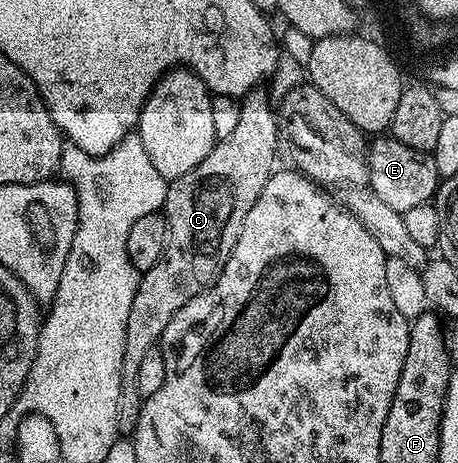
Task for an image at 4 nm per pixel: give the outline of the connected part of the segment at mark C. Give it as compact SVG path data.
M263 88L252 89L241 97L237 127L224 140L217 140L216 145L182 178L171 181L162 209L168 220L168 241L166 250L149 272L143 273L140 285L134 294L134 302L130 302L130 318L126 318L126 342L122 350L122 370L120 371L120 389L118 390L118 414L116 415L116 431L120 434L131 434L138 426L138 414L142 397L138 390L138 362L146 355L146 350L157 347L162 330L170 323L170 318L190 302L190 298L198 298L222 274L230 254L234 250L234 242L238 242L238 234L242 234L242 222L246 222L246 214L250 214L250 206L258 202L258 194L266 190L266 182L270 182L272 173L277 167L276 147L282 144L282 133L279 129L278 116L270 98Z

